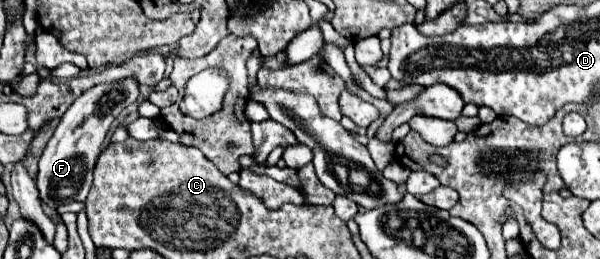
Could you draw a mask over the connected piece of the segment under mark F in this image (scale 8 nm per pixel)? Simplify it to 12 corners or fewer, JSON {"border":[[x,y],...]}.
{"border":[[139,81],[99,83],[73,101],[39,159],[57,209],[87,199],[109,125]]}

